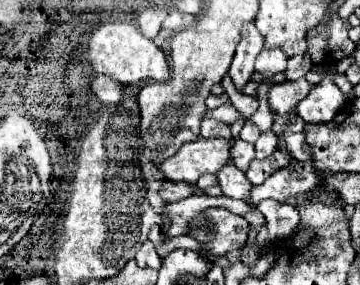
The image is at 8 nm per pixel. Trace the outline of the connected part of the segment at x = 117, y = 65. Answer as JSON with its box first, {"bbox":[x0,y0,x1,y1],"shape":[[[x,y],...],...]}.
{"bbox":[88,22,170,84],"shape":[[[124,22],[116,24],[104,24],[94,30],[88,46],[88,62],[96,74],[106,74],[118,80],[120,84],[136,84],[140,80],[158,80],[166,82],[170,68],[166,54],[146,36],[140,34],[138,28],[130,26],[126,28]]]}

